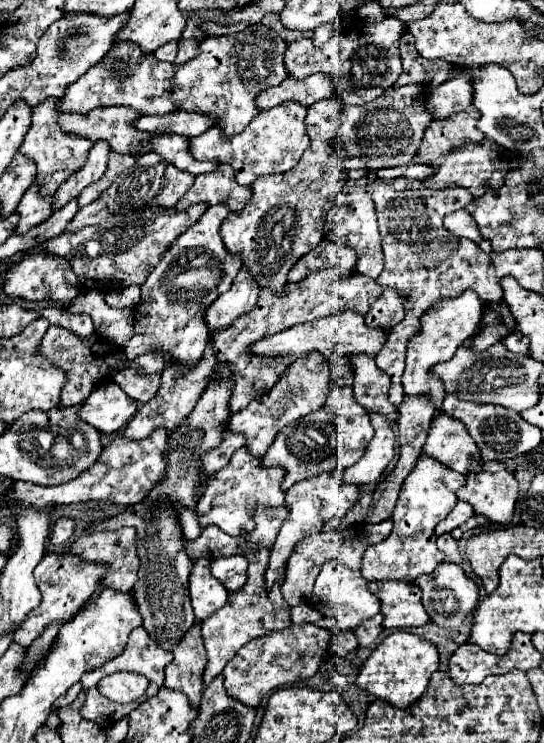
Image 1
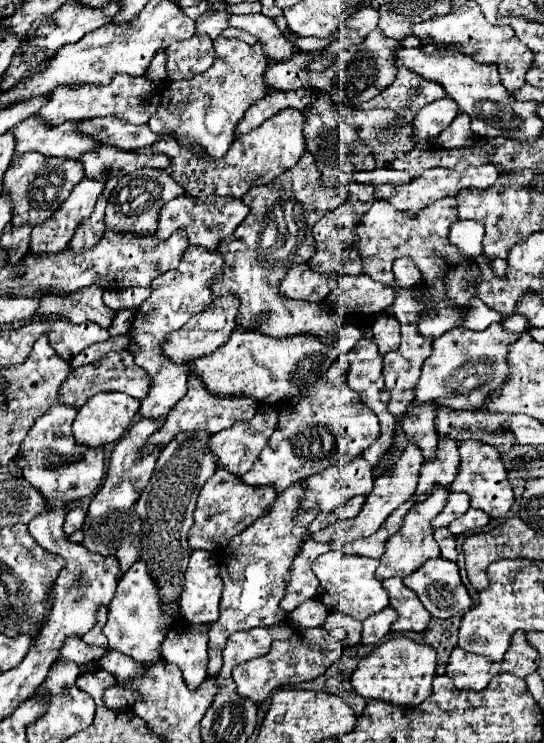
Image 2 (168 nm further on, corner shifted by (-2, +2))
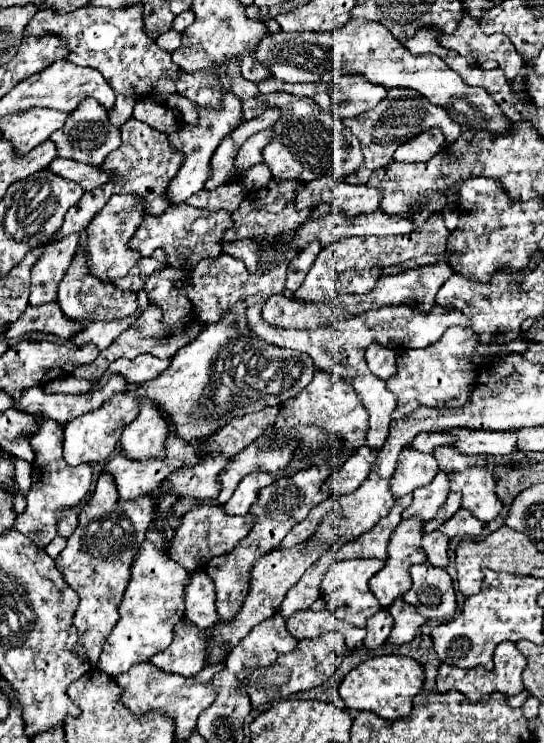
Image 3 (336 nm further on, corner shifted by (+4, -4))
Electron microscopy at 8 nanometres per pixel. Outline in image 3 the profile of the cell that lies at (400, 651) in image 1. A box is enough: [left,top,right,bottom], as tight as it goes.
[341,656,425,720]

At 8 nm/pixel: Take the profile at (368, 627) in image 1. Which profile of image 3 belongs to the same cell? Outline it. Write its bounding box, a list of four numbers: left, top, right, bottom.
[365,610,393,648]

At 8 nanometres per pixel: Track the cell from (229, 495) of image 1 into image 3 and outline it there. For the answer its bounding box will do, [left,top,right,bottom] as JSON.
[169,506,255,572]

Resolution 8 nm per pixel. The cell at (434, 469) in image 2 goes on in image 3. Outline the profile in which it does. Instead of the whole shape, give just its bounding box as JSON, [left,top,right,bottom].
[403,472,449,526]

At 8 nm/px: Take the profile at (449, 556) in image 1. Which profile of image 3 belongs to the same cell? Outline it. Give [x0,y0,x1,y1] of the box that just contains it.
[421,530,449,568]

